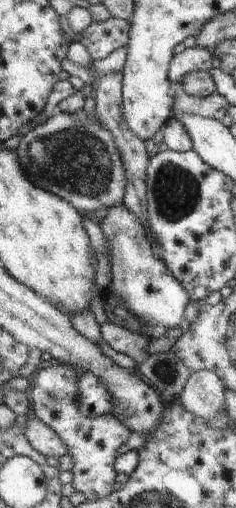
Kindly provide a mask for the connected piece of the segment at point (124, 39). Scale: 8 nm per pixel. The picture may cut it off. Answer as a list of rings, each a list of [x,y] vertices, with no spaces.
[[[110,18],[105,22],[92,22],[86,33],[78,35],[78,41],[97,60],[105,60],[116,50],[128,46],[131,41],[131,22],[122,18]]]

